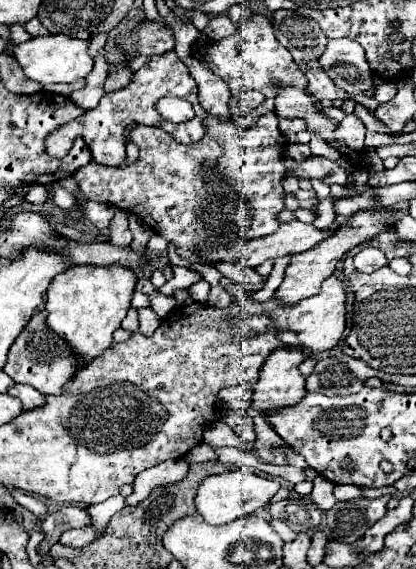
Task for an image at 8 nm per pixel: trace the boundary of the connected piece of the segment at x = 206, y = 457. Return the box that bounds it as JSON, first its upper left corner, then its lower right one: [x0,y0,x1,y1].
[183,443,217,463]

